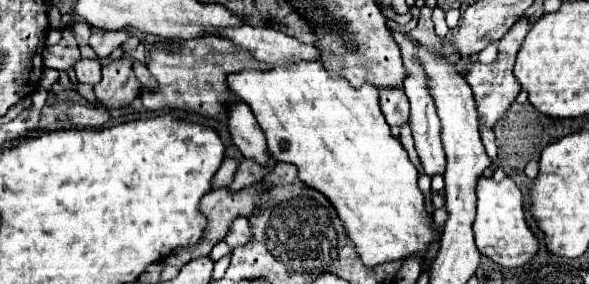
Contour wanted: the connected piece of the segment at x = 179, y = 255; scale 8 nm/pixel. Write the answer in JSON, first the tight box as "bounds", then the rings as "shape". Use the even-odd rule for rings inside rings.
{"bounds":[163,184,261,268],"shape":[[[253,184],[251,188],[243,188],[239,192],[229,192],[227,188],[219,188],[219,190],[211,190],[209,194],[205,194],[201,198],[201,204],[199,204],[199,210],[203,216],[207,216],[207,226],[203,230],[203,236],[197,244],[193,246],[187,246],[187,248],[179,248],[175,250],[171,256],[167,256],[163,262],[169,264],[169,266],[177,266],[181,268],[183,264],[187,264],[189,260],[193,258],[199,258],[199,256],[207,256],[211,252],[211,248],[223,240],[223,236],[227,234],[227,228],[231,226],[231,220],[235,220],[237,216],[251,216],[251,212],[255,210],[255,198],[259,196],[261,192],[261,184]]]}

